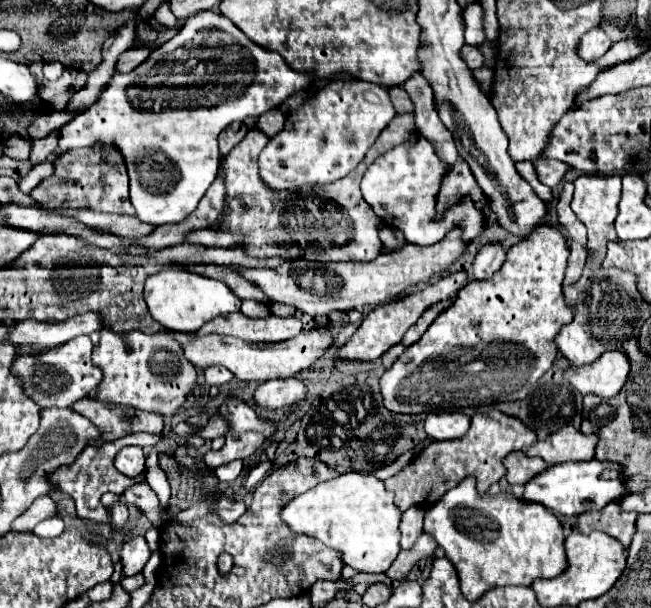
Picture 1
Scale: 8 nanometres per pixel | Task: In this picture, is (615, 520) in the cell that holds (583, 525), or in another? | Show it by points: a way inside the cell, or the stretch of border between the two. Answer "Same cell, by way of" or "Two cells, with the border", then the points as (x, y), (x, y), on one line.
Same cell, by way of (594, 524)

